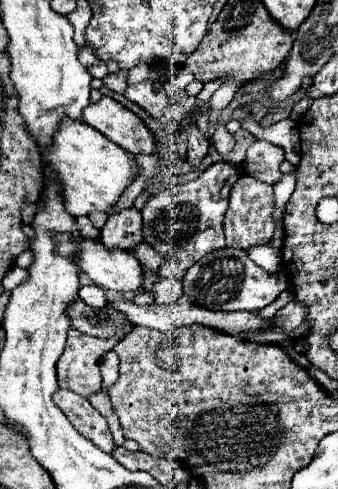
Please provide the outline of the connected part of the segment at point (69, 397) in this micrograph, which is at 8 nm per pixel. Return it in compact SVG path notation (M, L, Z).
M60 388L56 394L54 394L54 402L58 404L58 408L68 416L68 420L72 422L72 426L88 440L92 440L100 450L104 452L112 452L112 448L116 446L112 442L112 436L110 436L110 430L108 430L108 424L104 420L104 416L100 416L92 406L90 402L82 400L78 394L70 392L70 390L64 390Z

